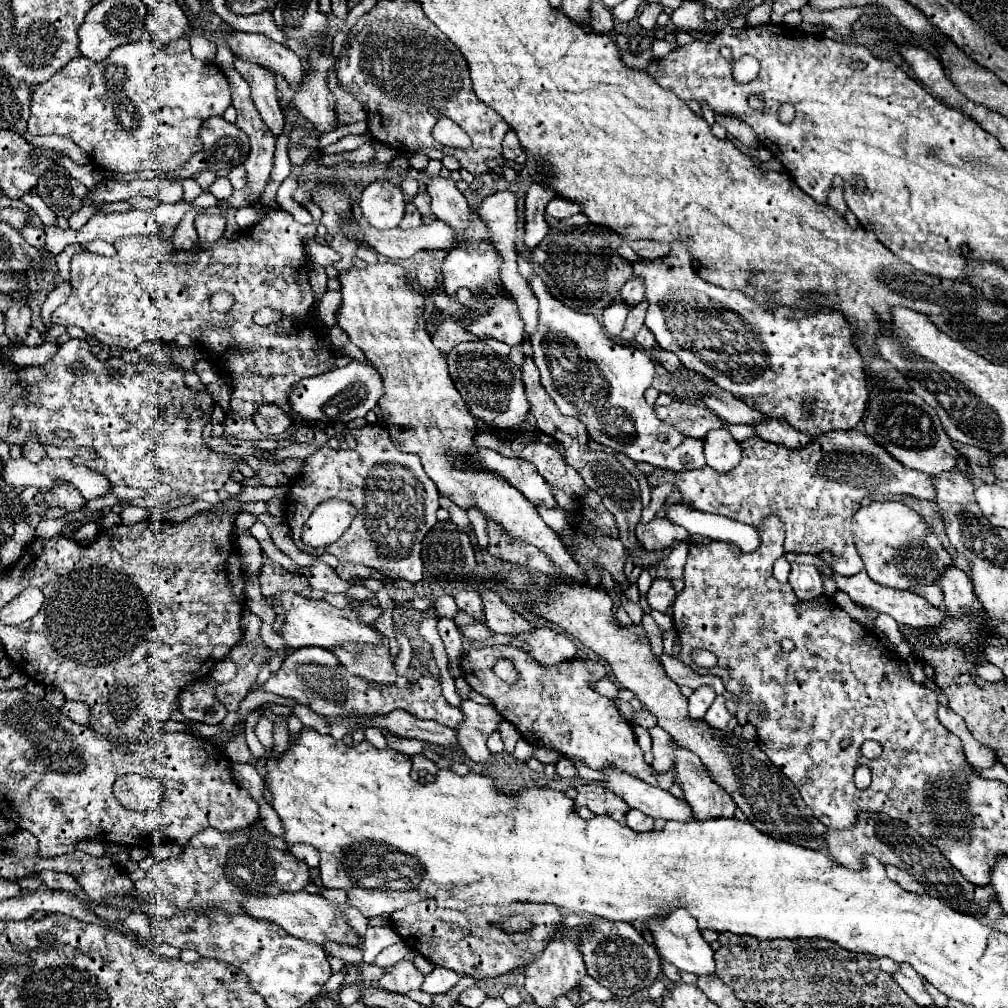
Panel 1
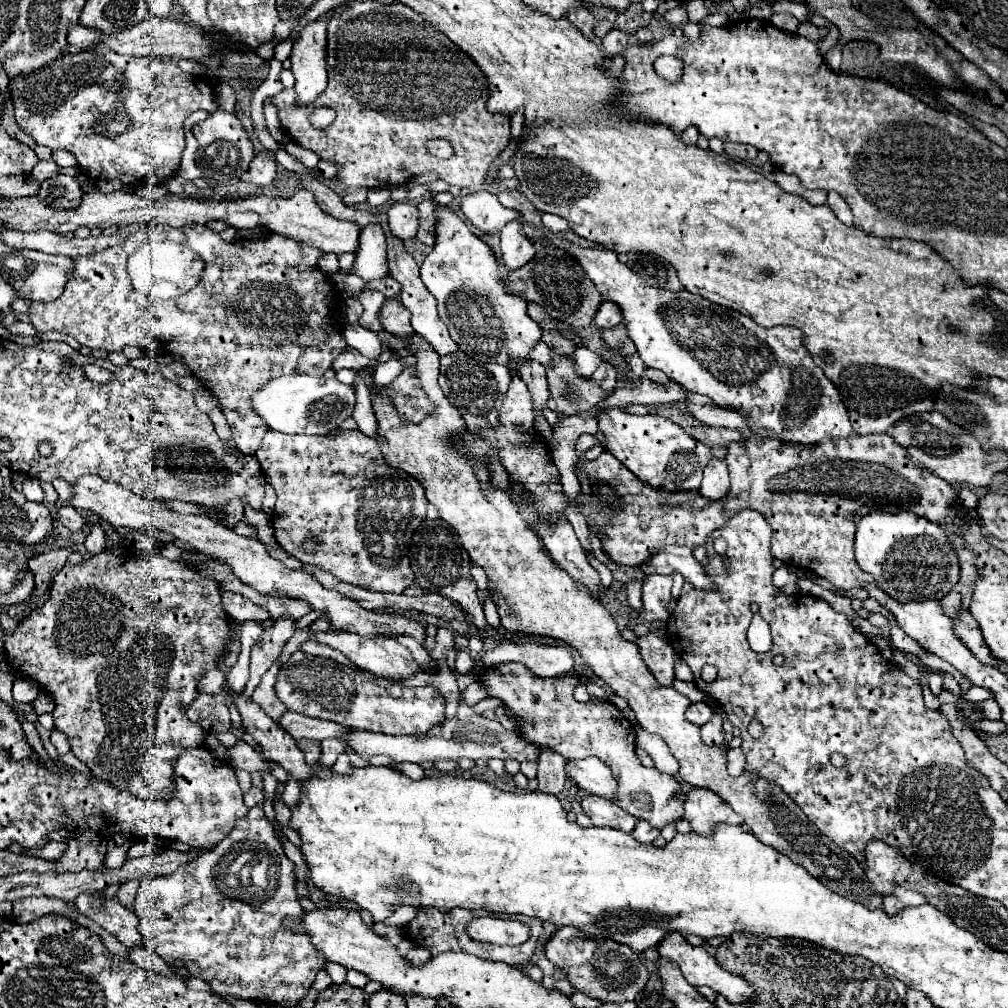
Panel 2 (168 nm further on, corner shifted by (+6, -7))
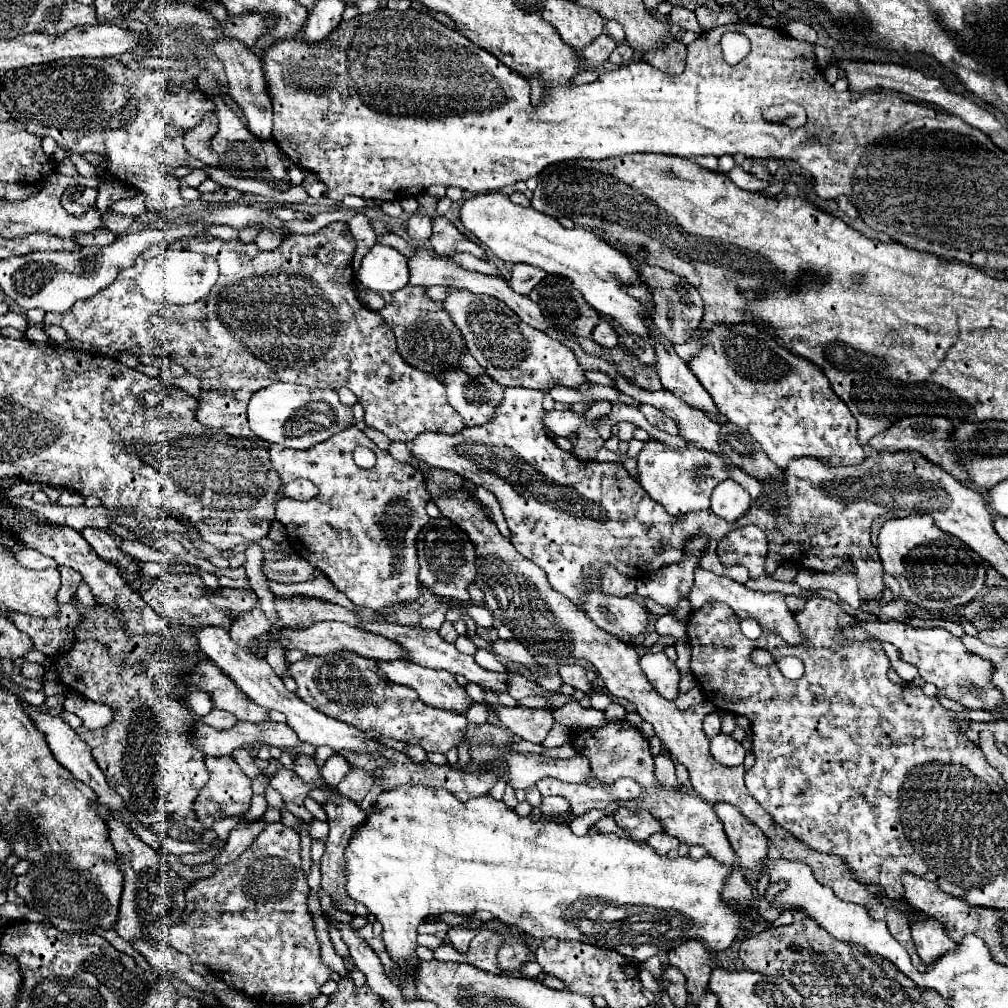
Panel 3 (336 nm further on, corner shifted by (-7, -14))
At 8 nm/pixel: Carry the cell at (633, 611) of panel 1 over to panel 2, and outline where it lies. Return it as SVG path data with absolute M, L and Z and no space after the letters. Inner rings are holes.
M646 634L636 640L640 646L642 658L646 666L652 670L652 674L658 678L662 686L672 686L674 682L674 648L670 648L670 642L664 638L658 638L656 634Z

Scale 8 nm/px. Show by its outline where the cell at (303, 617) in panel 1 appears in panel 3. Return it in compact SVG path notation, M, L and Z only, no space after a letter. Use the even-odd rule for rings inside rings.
M391 661L379 663L379 669L391 683L407 685L417 691L419 699L437 709L449 709L457 713L467 713L475 703L465 687L457 685L455 675L449 671L437 671L421 667L413 661Z

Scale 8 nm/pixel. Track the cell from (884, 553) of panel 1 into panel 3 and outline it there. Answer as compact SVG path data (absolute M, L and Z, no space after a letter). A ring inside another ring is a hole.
M909 515L905 519L889 519L879 531L877 551L883 563L883 569L899 581L901 597L911 599L911 603L919 603L919 607L923 609L941 611L941 609L961 607L969 603L971 599L979 597L985 587L985 571L987 571L985 561L975 551L971 551L961 539L955 539L953 535L939 531L931 515Z

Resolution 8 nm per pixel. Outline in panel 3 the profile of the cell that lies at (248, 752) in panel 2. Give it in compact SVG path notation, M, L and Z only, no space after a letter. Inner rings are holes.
M281 767L275 777L271 779L271 787L277 789L281 795L283 795L283 801L285 801L285 807L299 819L303 819L305 823L311 823L313 821L313 815L305 809L303 805L303 799L315 789L311 785L303 785L303 781L291 771L291 769L285 769Z

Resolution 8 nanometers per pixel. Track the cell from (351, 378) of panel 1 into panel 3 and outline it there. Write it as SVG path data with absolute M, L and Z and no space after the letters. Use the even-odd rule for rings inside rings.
M273 383L259 389L247 405L247 421L257 439L289 449L307 449L353 425L353 411L331 389L309 389L297 383Z

